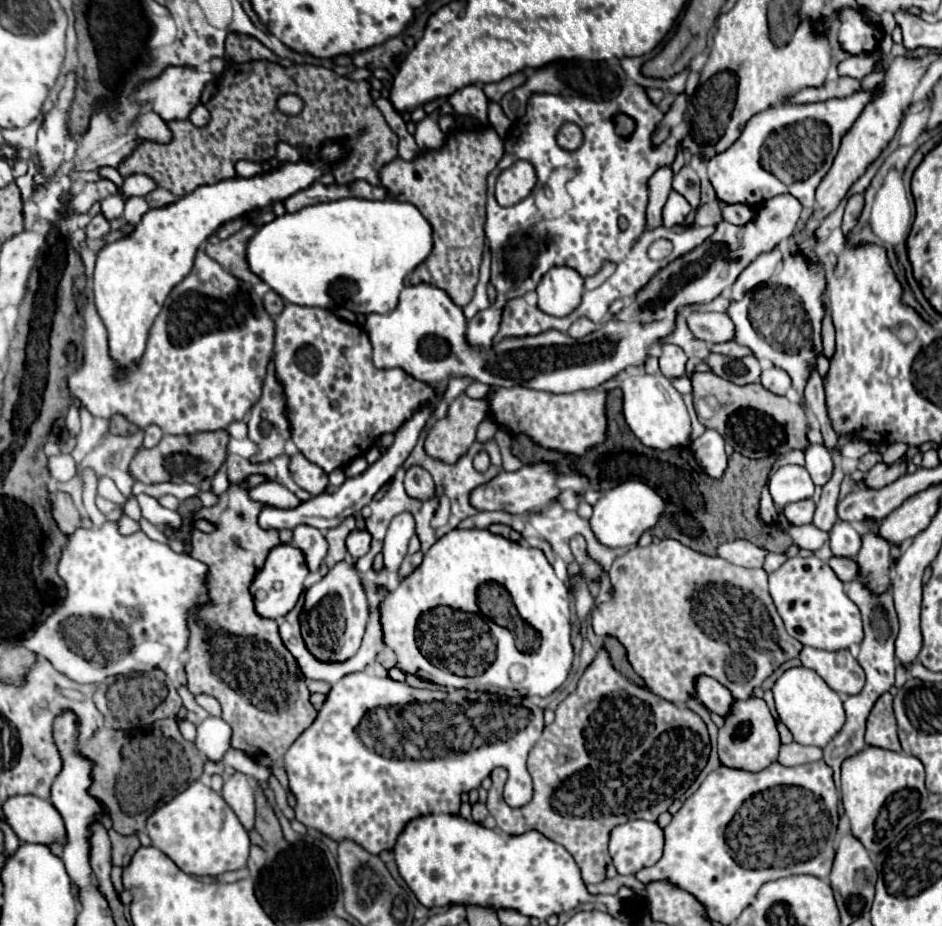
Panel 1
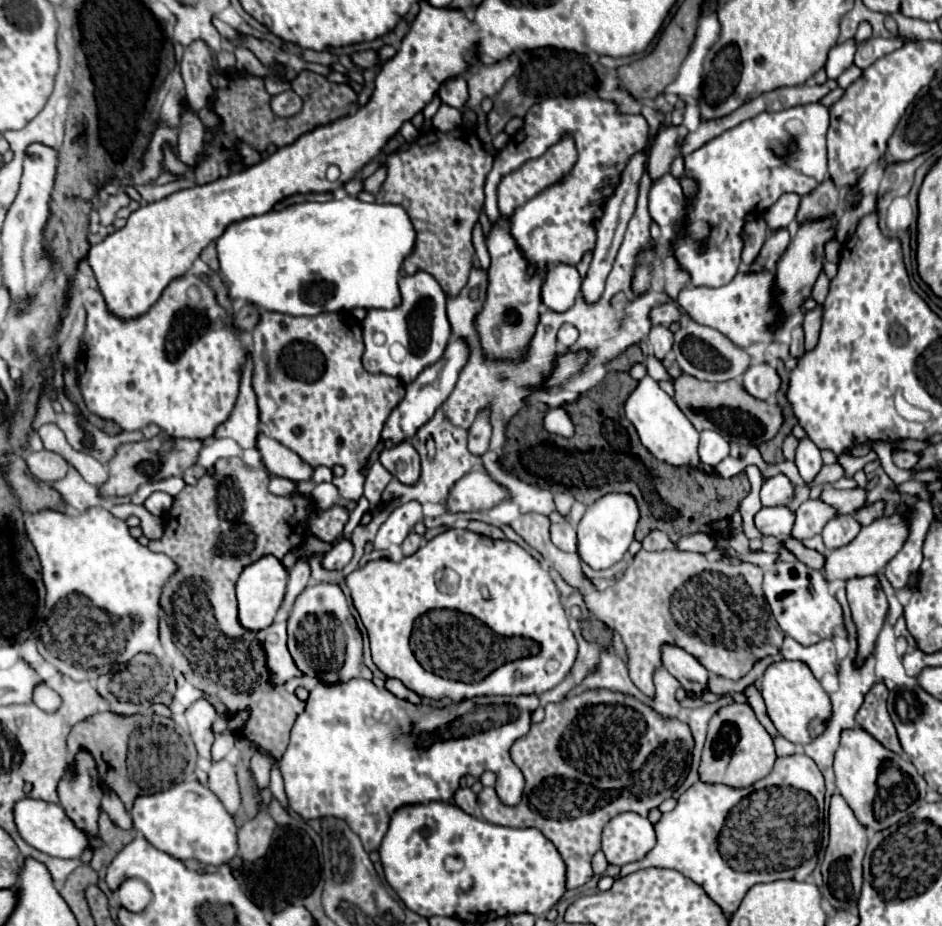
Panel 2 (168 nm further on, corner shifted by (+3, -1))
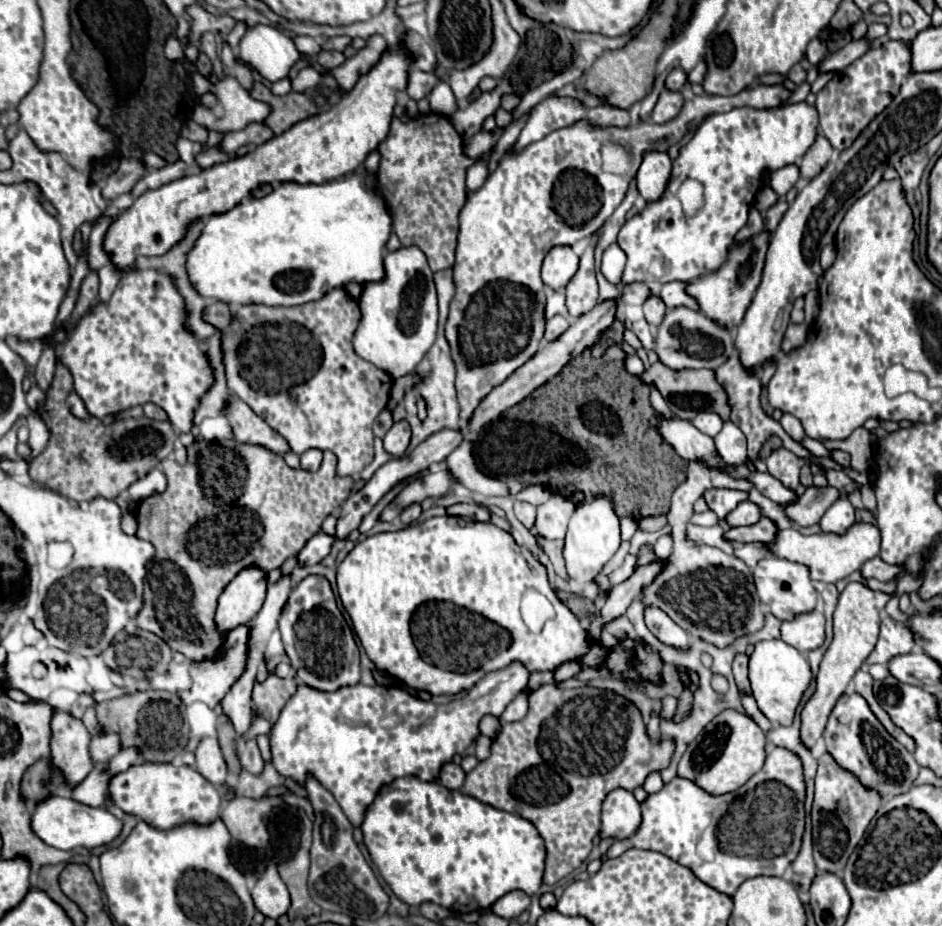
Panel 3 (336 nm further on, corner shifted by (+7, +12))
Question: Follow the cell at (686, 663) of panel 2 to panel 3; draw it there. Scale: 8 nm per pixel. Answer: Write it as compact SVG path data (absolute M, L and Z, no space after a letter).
M648 606L644 610L644 622L648 630L664 644L670 644L674 648L686 648L688 644L688 632L682 630L664 610L656 606Z

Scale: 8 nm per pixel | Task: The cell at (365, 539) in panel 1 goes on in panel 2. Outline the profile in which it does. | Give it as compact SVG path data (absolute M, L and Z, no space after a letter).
M340 539L340 541L324 555L322 565L324 565L326 569L338 569L338 571L340 571L340 569L344 569L344 567L350 563L352 555L354 555L354 545L352 545L352 541Z

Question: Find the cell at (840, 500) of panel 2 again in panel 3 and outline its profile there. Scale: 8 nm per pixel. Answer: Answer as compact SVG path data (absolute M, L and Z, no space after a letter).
M832 486L826 488L808 488L800 498L796 498L796 502L784 504L784 514L786 518L792 520L794 526L812 526L818 524L822 514L826 512L826 508L840 496L840 492Z

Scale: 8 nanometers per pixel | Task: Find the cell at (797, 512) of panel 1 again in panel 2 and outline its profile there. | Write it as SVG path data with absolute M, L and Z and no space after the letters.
M762 507L754 515L754 521L762 535L774 535L774 537L784 539L790 535L794 527L796 513L788 507Z

